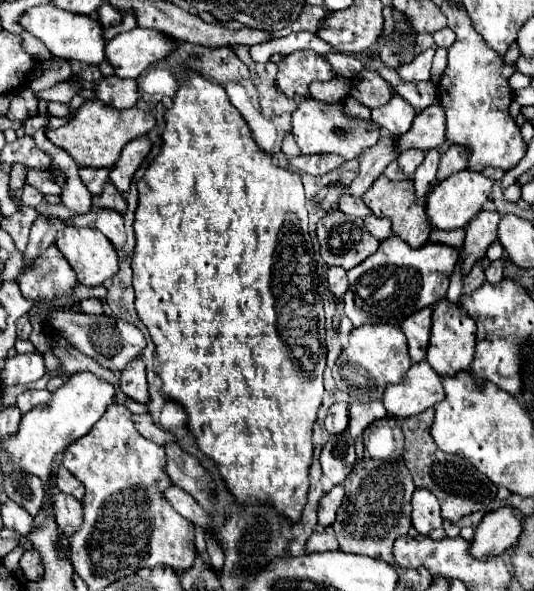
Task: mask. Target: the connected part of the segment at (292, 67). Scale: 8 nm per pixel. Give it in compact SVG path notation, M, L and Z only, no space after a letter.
M295 51L281 59L277 85L287 97L307 95L307 87L311 81L329 81L333 79L333 71L325 57L313 51Z

